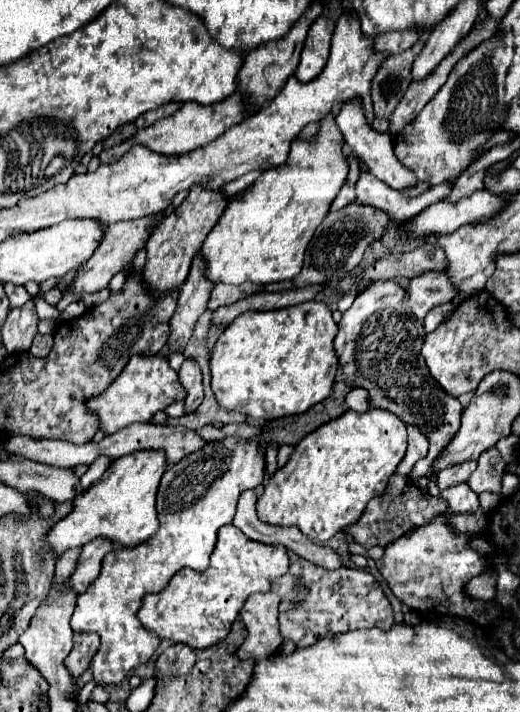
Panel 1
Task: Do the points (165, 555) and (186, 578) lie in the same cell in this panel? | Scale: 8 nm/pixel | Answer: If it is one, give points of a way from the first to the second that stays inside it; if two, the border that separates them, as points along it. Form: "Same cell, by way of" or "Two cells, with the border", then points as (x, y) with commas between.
Two cells, with the border (147, 594), (161, 592), (168, 585), (172, 576), (182, 570), (182, 568), (188, 567), (201, 570), (207, 567), (214, 550)

